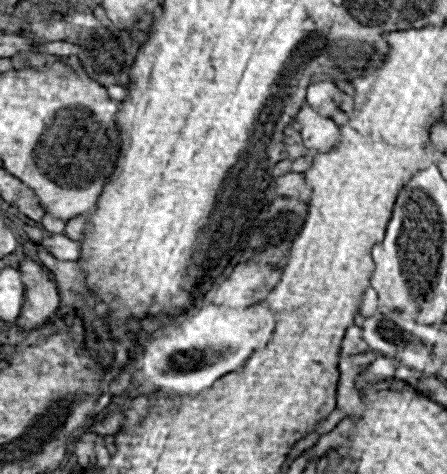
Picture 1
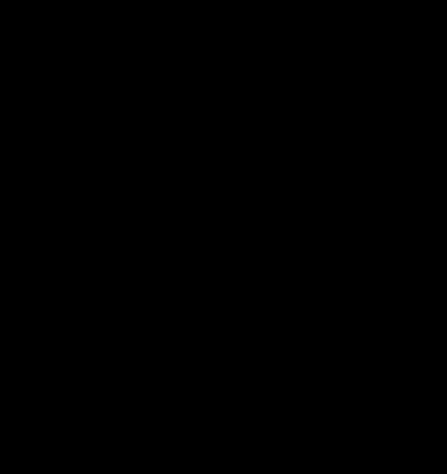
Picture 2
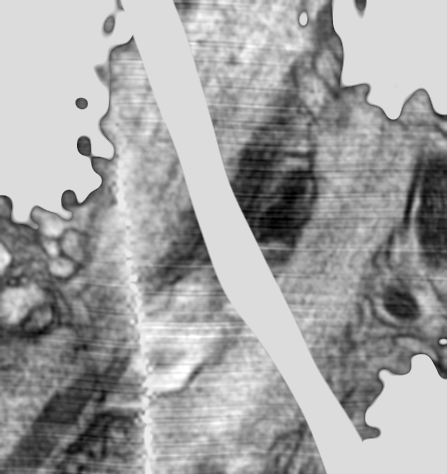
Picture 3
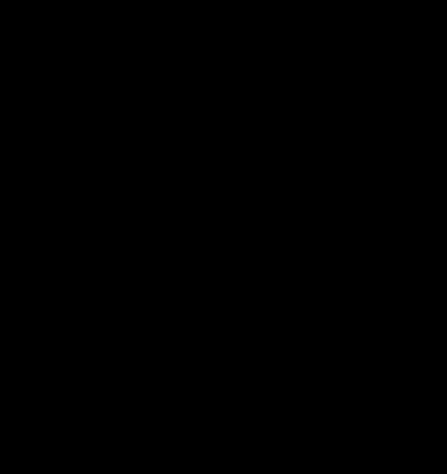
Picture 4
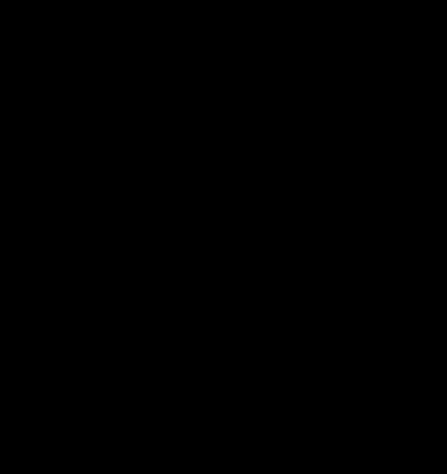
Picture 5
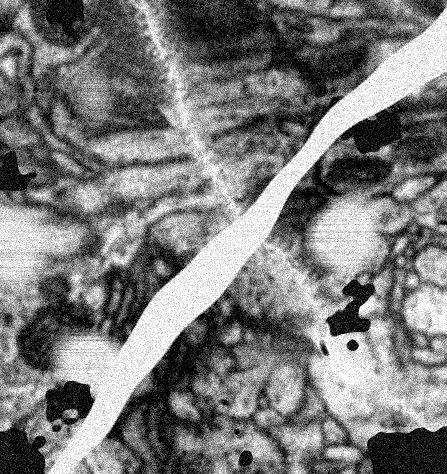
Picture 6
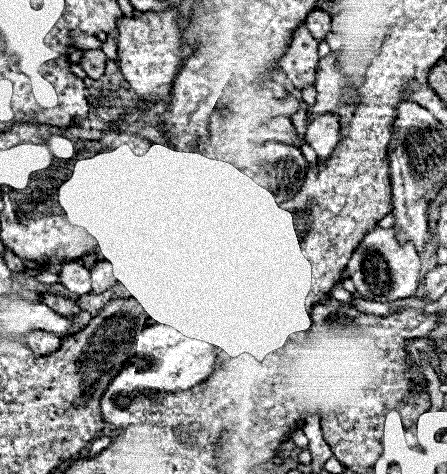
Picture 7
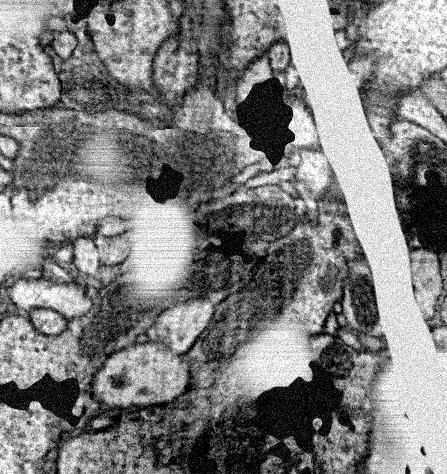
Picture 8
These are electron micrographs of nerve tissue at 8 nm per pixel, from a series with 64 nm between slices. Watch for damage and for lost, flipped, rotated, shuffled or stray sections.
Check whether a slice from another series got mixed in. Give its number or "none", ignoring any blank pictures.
6

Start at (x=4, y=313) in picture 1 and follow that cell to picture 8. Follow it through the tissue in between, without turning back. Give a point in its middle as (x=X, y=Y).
(x=72, y=301)

